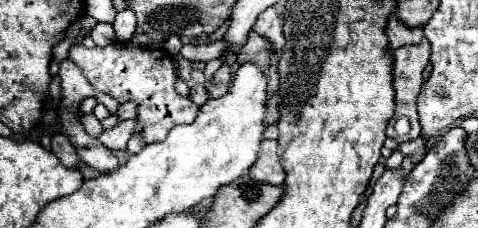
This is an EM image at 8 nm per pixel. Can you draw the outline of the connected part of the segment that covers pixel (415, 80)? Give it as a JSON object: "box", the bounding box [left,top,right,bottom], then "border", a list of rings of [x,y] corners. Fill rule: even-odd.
{"box":[387,37,429,143],"border":[[[423,37],[419,45],[405,45],[393,53],[393,89],[395,89],[395,115],[387,123],[387,137],[393,137],[397,143],[417,139],[421,133],[415,97],[419,95],[423,83],[423,69],[429,63],[429,41]],[[399,117],[407,117],[411,121],[411,131],[407,135],[397,135],[395,121]]]}

